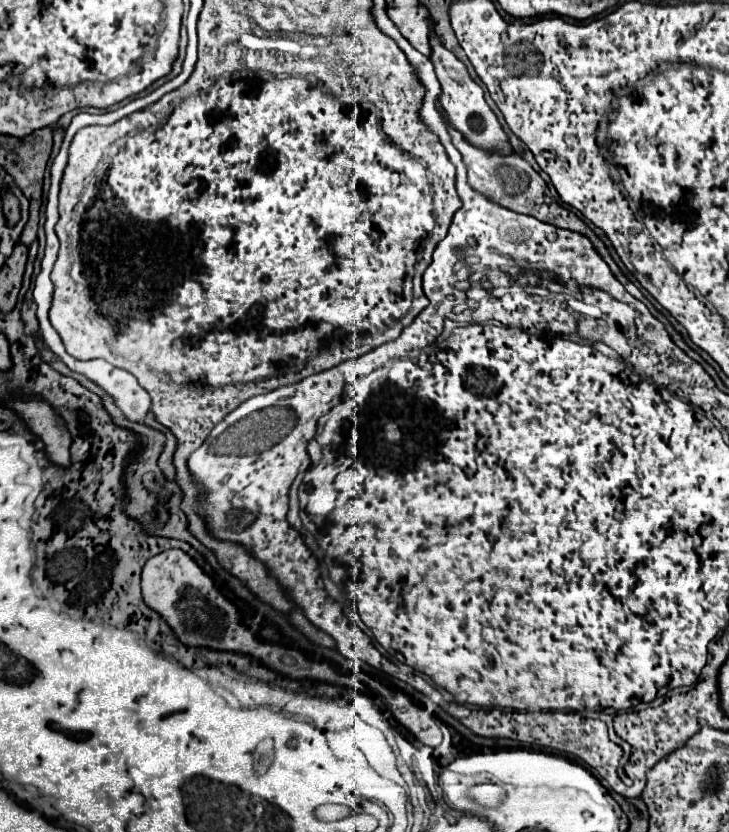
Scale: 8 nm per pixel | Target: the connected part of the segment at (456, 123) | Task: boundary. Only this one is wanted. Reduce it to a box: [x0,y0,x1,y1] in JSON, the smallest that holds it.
[431,34,513,156]

